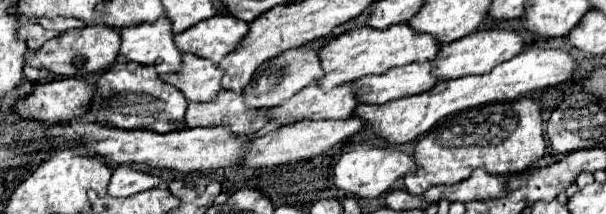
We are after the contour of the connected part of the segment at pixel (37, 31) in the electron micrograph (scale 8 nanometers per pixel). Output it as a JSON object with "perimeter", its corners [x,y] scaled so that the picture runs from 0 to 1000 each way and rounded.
{"perimeter":[[[45,107],[45,117],[35,117],[31,145],[28,145],[28,173],[38,182],[38,192],[45,201],[48,238],[64,229],[74,192],[81,192],[81,182],[87,182],[87,173],[94,173],[94,164],[97,164],[97,154],[84,154],[84,145],[71,136],[64,107]]]}

